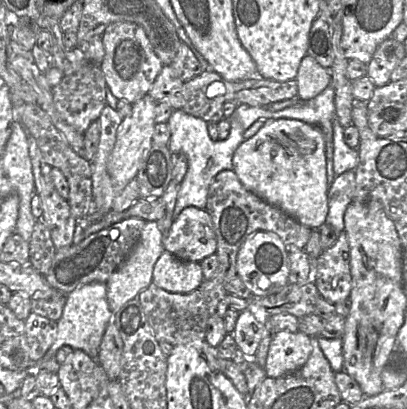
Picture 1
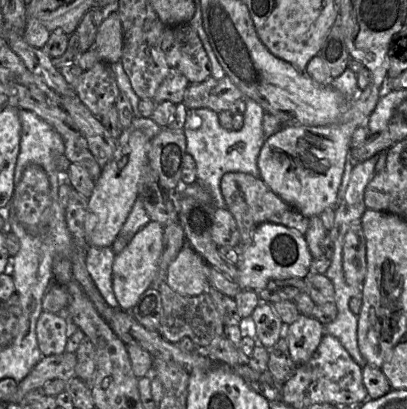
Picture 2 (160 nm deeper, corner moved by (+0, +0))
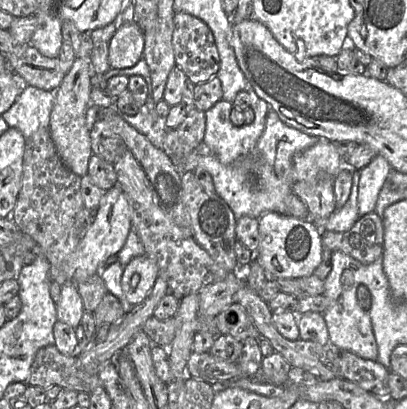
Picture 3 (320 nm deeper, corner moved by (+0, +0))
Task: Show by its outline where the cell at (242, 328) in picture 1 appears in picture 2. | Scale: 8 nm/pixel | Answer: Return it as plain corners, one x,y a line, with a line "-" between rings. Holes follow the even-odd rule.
260,303
253,311
250,320
255,329
256,345
267,349
271,349
281,337
284,337
284,329
288,326
281,321
272,306
267,303

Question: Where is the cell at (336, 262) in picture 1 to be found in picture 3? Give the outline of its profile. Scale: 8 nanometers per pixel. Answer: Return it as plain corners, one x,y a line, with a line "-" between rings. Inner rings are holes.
376,212
360,216
350,230
343,232
340,250
362,264
375,262
383,249
383,220

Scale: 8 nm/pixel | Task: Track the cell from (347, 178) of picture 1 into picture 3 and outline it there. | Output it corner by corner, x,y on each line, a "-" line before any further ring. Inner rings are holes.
380,154
360,170
357,196
359,216
375,212
379,193
391,171
390,163

